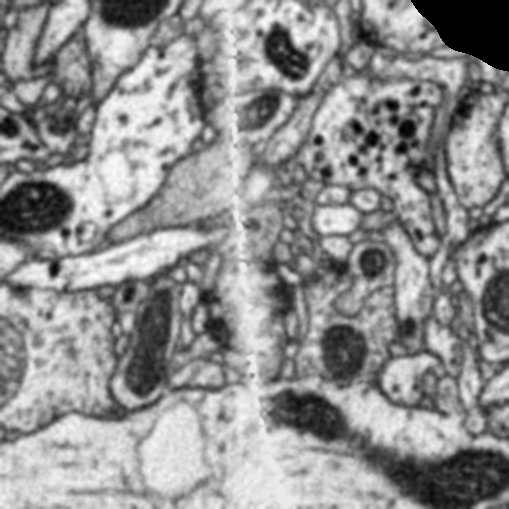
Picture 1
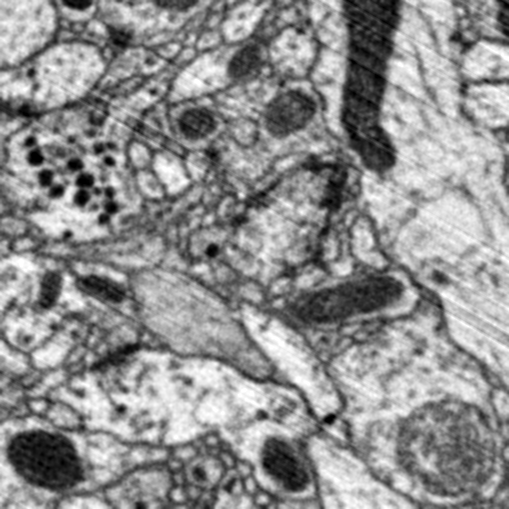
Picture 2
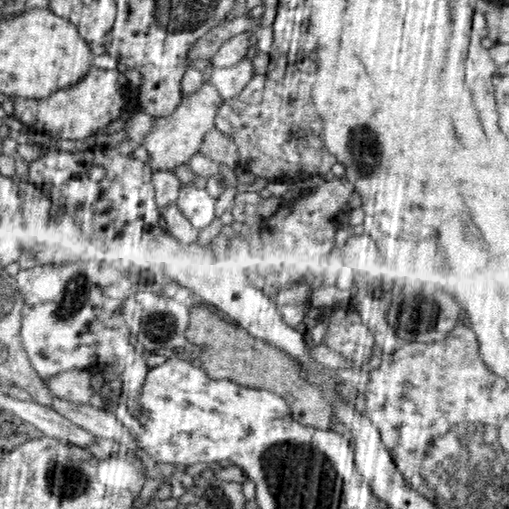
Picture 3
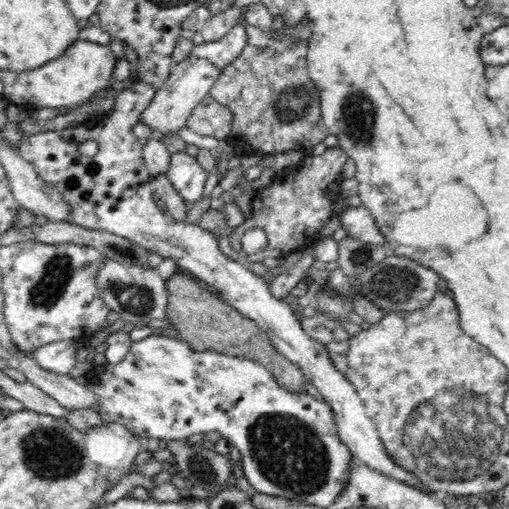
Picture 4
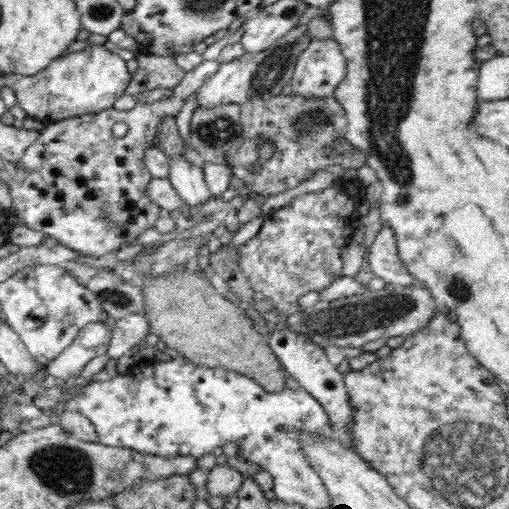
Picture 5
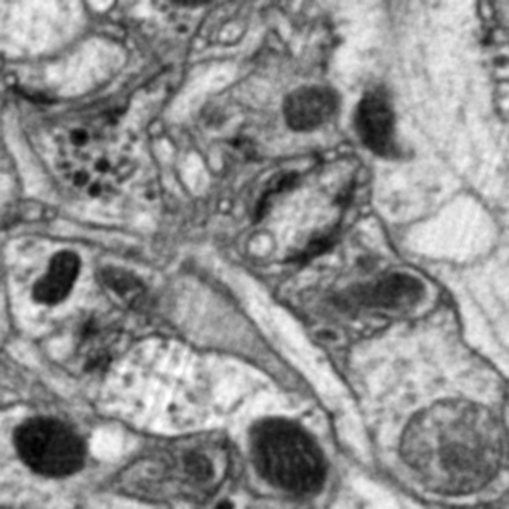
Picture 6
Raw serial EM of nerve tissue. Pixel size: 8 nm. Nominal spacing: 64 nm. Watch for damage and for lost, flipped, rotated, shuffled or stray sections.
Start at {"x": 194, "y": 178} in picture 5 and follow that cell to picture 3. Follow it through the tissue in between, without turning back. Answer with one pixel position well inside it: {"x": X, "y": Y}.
{"x": 199, "y": 207}

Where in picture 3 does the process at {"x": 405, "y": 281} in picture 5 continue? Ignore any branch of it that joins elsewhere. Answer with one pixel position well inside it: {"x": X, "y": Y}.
{"x": 360, "y": 253}

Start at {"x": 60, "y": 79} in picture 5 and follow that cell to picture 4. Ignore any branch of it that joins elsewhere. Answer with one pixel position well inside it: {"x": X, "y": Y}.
{"x": 71, "y": 81}

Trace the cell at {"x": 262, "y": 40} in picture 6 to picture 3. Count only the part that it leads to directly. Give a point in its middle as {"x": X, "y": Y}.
{"x": 230, "y": 81}

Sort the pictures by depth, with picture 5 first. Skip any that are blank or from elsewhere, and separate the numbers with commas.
5, 2, 1, 6, 4, 3

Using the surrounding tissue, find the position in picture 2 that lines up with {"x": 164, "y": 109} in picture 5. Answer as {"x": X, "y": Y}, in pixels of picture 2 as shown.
{"x": 142, "y": 96}

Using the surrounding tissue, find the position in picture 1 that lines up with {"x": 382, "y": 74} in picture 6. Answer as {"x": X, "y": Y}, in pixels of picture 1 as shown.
{"x": 345, "y": 432}

